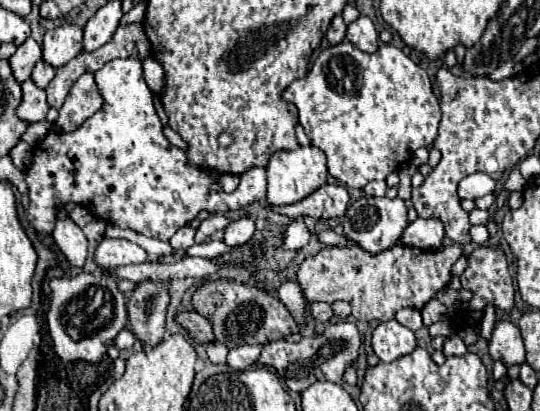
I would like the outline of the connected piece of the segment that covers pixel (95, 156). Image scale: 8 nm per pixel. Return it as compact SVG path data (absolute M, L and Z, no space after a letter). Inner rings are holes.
M135 57L113 59L95 73L95 81L105 101L103 107L91 119L87 119L79 129L71 133L51 131L33 149L33 161L25 173L25 181L29 185L29 199L31 199L27 219L39 233L53 231L55 209L69 201L85 205L91 211L91 215L107 223L119 225L123 229L133 229L137 233L143 233L145 237L155 237L163 241L169 241L177 229L191 223L201 209L235 211L249 203L265 201L265 189L267 189L265 167L247 169L243 173L239 187L227 195L221 189L221 183L217 179L209 177L203 169L189 165L187 153L167 141L163 133L163 125L155 113L153 93L147 87L143 77L141 59L135 59Z

